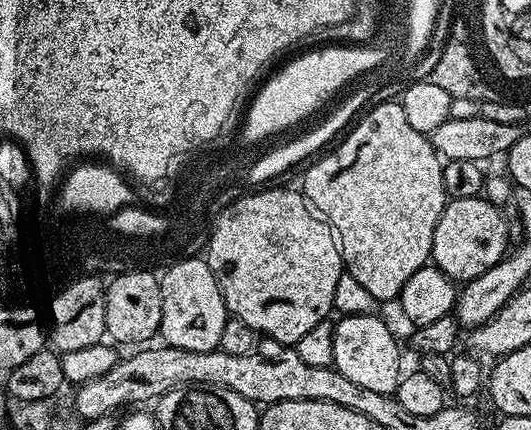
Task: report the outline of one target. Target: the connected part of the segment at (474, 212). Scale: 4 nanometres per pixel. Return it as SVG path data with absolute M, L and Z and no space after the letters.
M486 197L453 198L445 205L438 228L434 228L431 261L446 277L463 284L494 268L509 246L508 223Z

